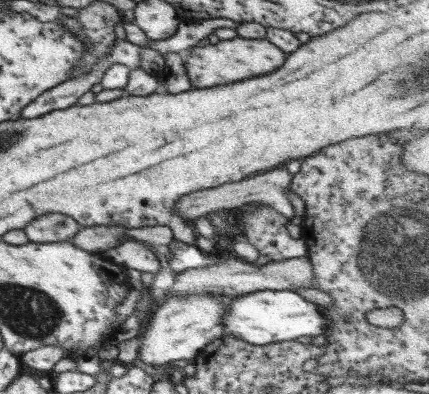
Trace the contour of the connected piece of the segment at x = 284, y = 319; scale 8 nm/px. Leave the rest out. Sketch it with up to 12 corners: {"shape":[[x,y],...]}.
{"shape":[[292,290],[234,296],[224,336],[261,346],[325,335],[317,304]]}

